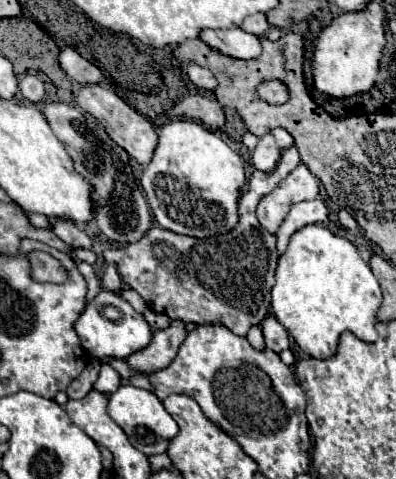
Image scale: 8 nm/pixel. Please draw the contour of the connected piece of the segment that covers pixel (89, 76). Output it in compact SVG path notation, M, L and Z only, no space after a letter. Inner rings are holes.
M65 47L59 53L59 65L61 69L77 83L87 85L87 83L101 83L103 81L103 73L89 63L87 59L83 59L73 47Z

